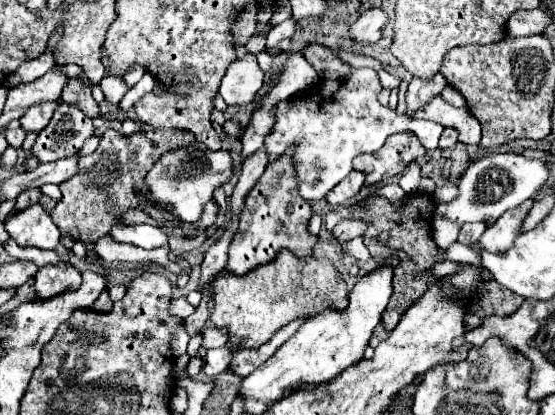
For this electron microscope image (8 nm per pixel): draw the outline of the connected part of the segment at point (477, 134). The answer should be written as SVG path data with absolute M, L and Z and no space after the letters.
M435 96L431 100L431 104L427 104L425 108L421 108L415 118L423 118L423 120L431 120L437 122L445 128L455 128L459 134L459 142L463 144L479 144L481 140L481 130L479 130L479 122L469 114L467 108L455 108L451 104L447 104L441 96Z

